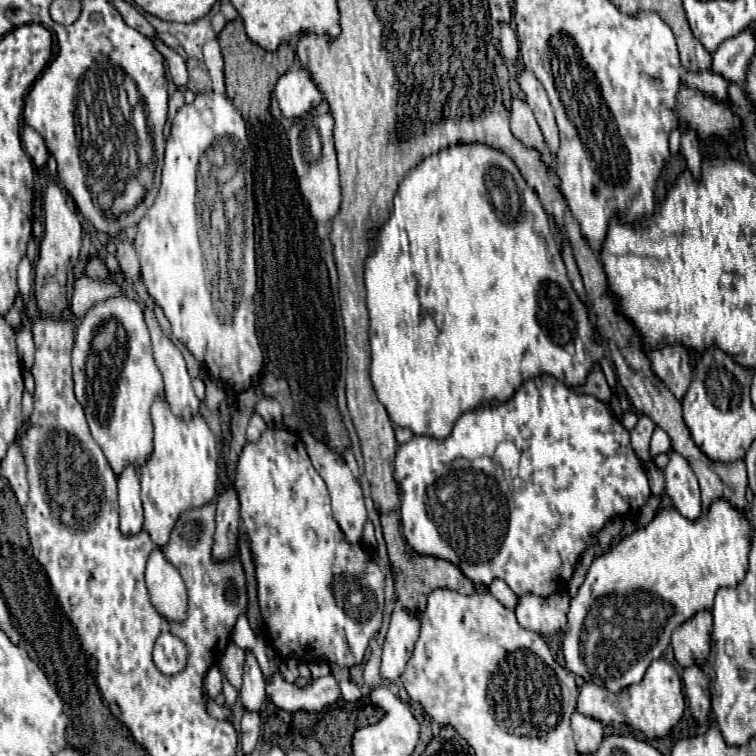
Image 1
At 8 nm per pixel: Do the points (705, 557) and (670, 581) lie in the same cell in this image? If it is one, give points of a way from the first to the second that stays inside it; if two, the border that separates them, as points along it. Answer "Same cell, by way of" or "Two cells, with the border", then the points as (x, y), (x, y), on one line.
Same cell, by way of (685, 562)

